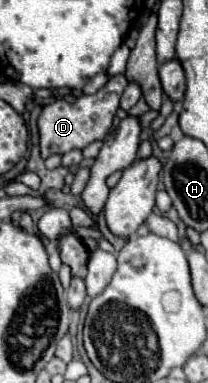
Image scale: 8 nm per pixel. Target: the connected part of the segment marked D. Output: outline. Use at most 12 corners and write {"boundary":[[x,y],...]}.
{"boundary":[[123,74],[38,119],[42,157],[102,141],[128,85]]}

